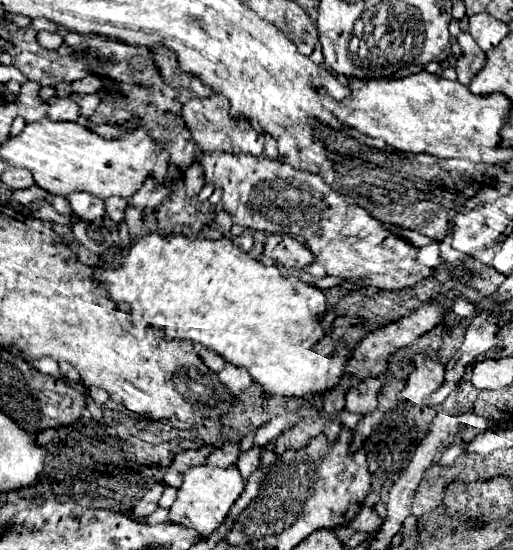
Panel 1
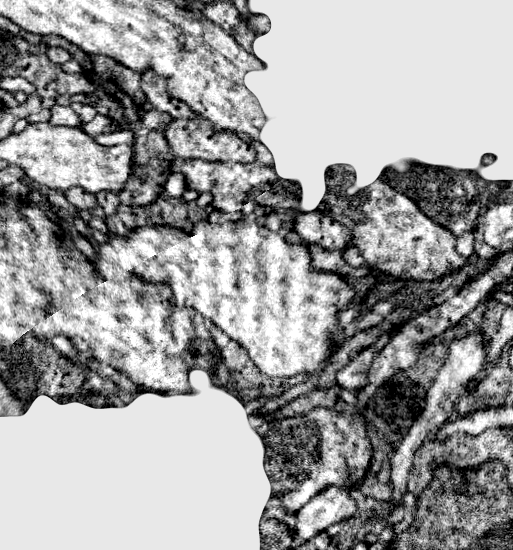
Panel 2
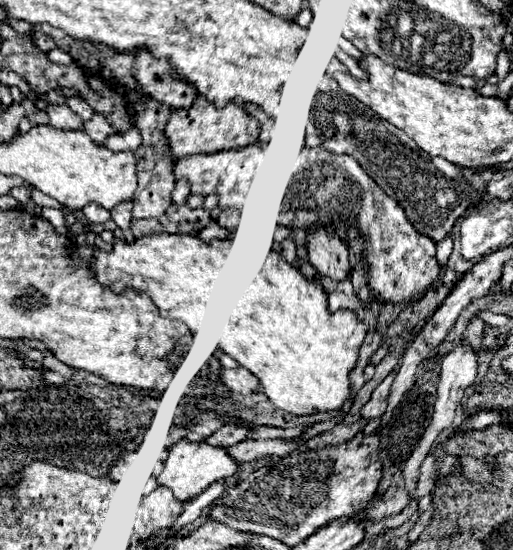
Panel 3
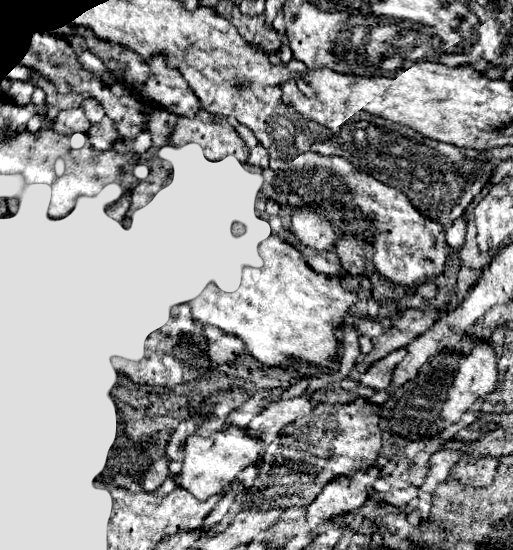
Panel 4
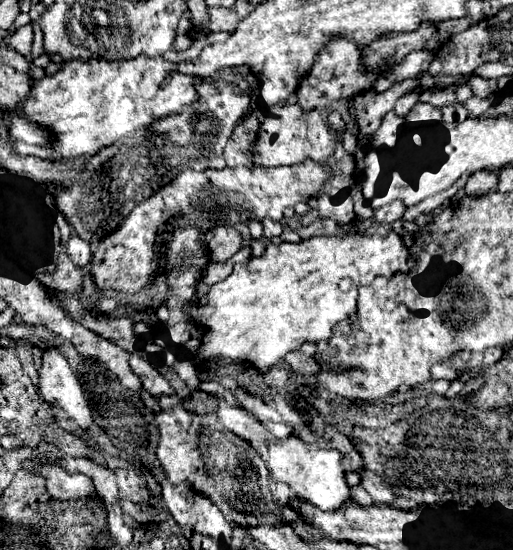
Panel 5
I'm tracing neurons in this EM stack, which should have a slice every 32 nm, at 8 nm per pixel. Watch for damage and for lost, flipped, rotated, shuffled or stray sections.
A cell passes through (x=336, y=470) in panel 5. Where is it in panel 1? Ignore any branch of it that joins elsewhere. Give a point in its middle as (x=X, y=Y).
(x=207, y=495)

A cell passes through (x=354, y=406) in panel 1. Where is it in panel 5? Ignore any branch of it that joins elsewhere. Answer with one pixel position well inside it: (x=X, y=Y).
(x=155, y=385)

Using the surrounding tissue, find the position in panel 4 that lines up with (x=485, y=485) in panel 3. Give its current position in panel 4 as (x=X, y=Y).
(x=480, y=487)

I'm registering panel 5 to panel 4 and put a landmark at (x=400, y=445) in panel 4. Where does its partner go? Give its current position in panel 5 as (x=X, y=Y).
(x=140, y=459)

